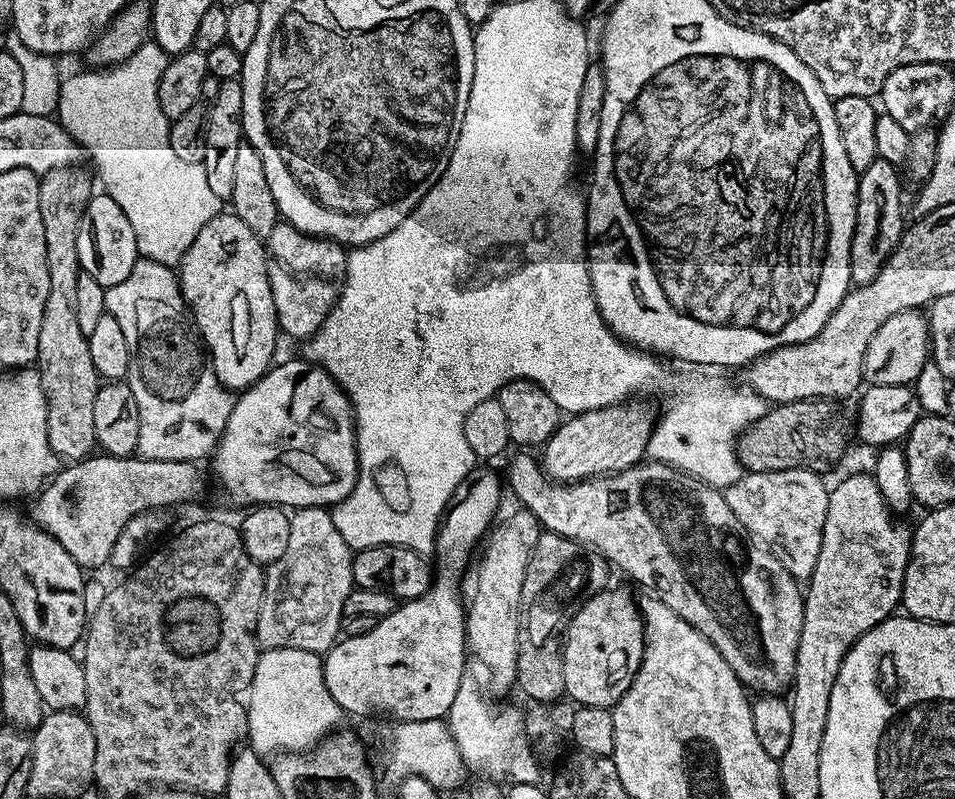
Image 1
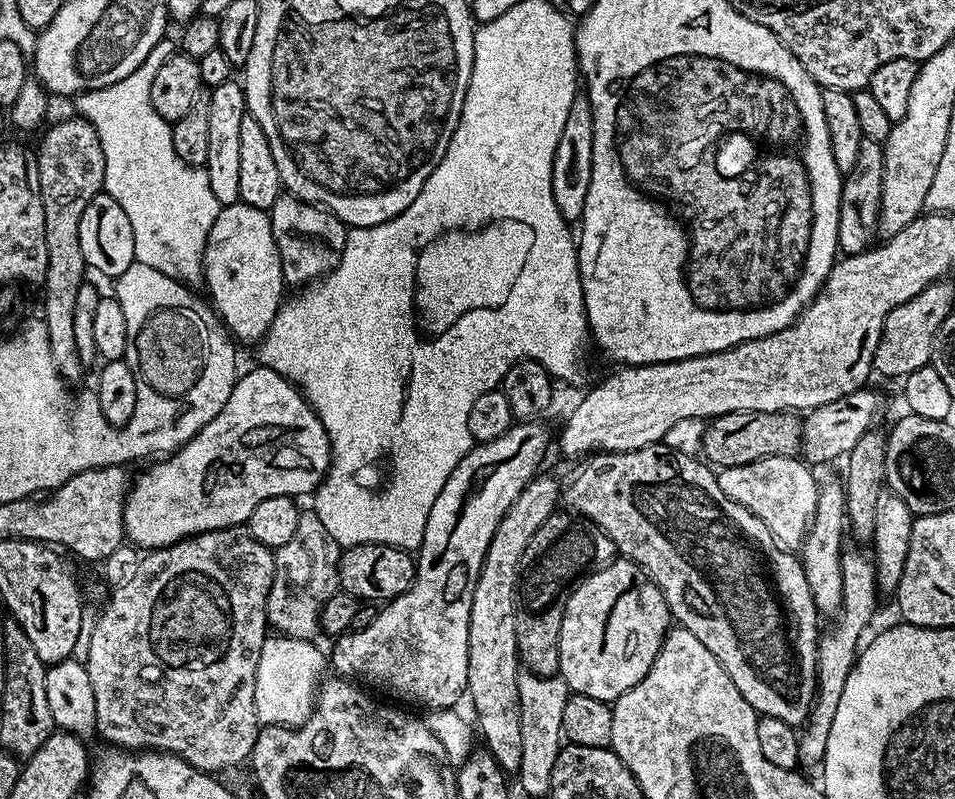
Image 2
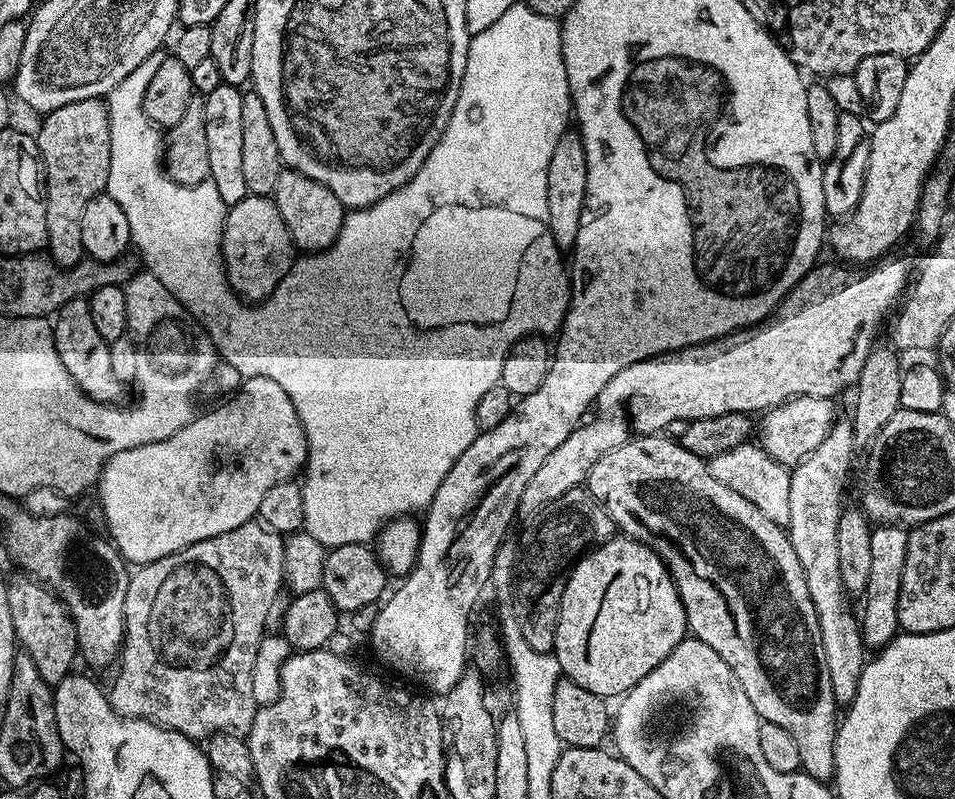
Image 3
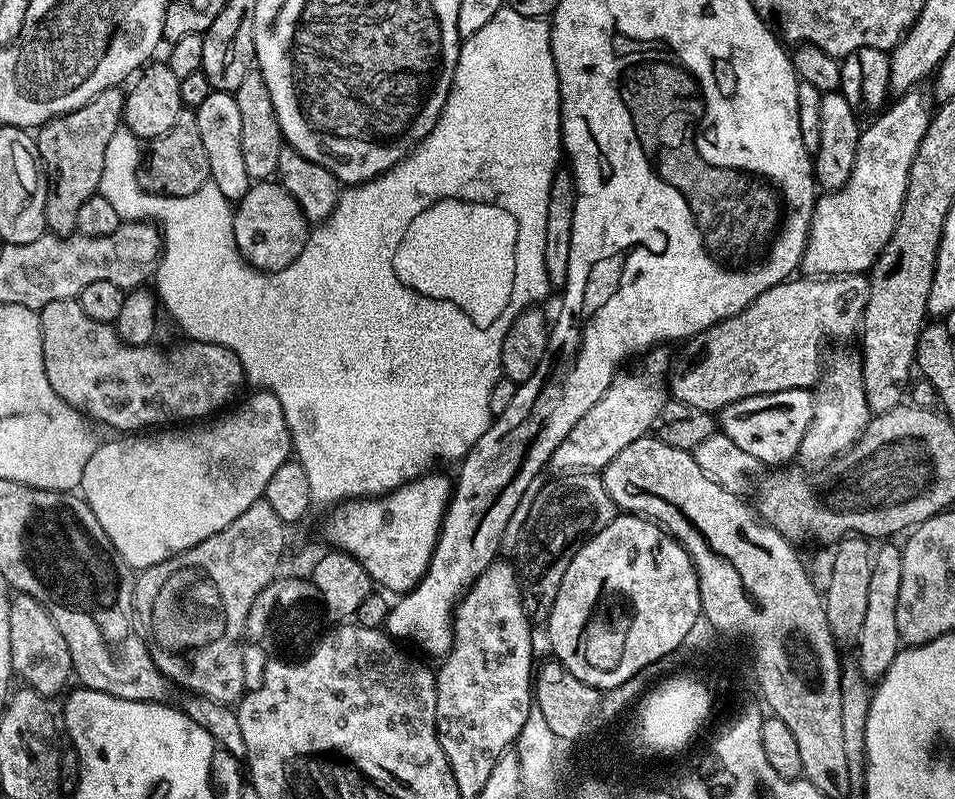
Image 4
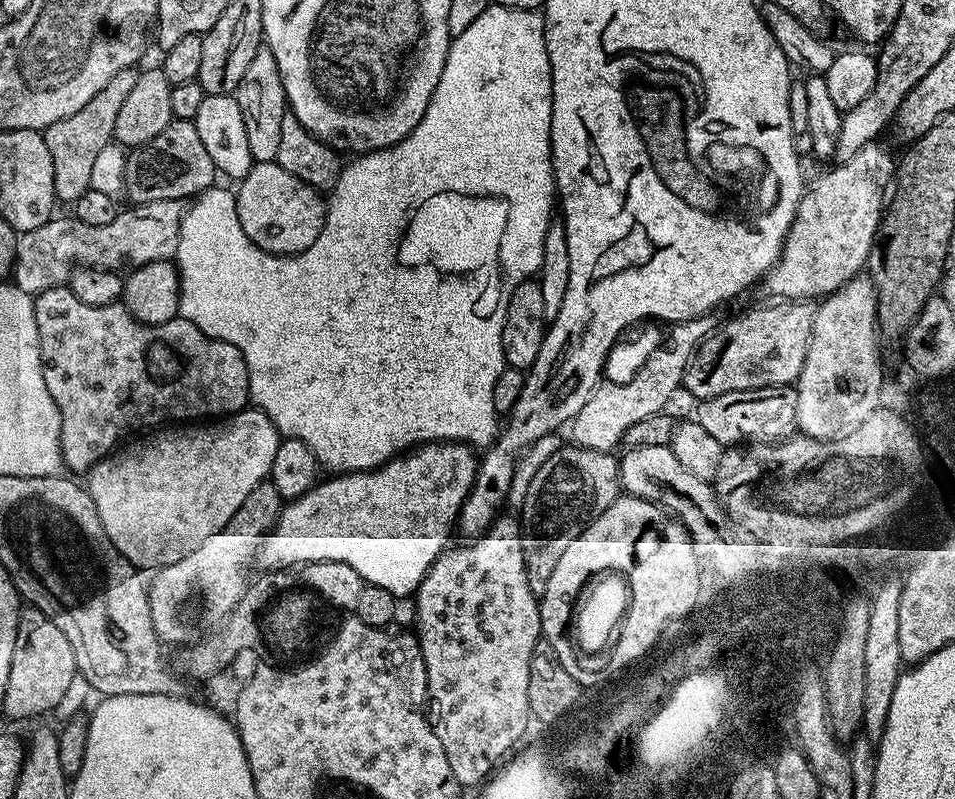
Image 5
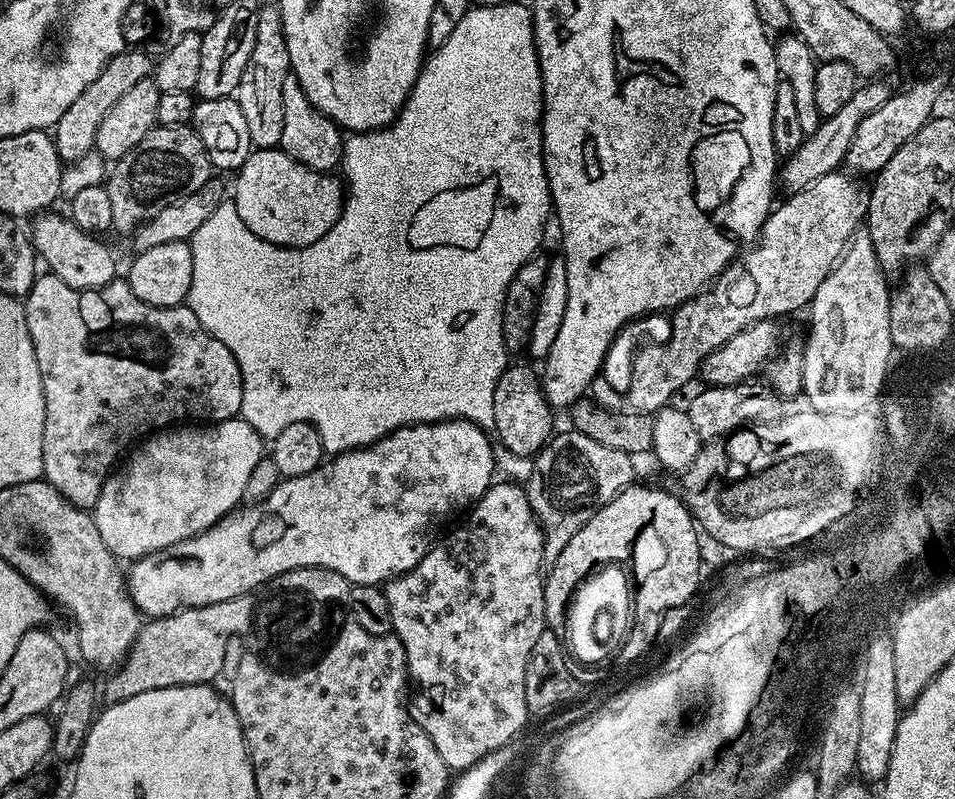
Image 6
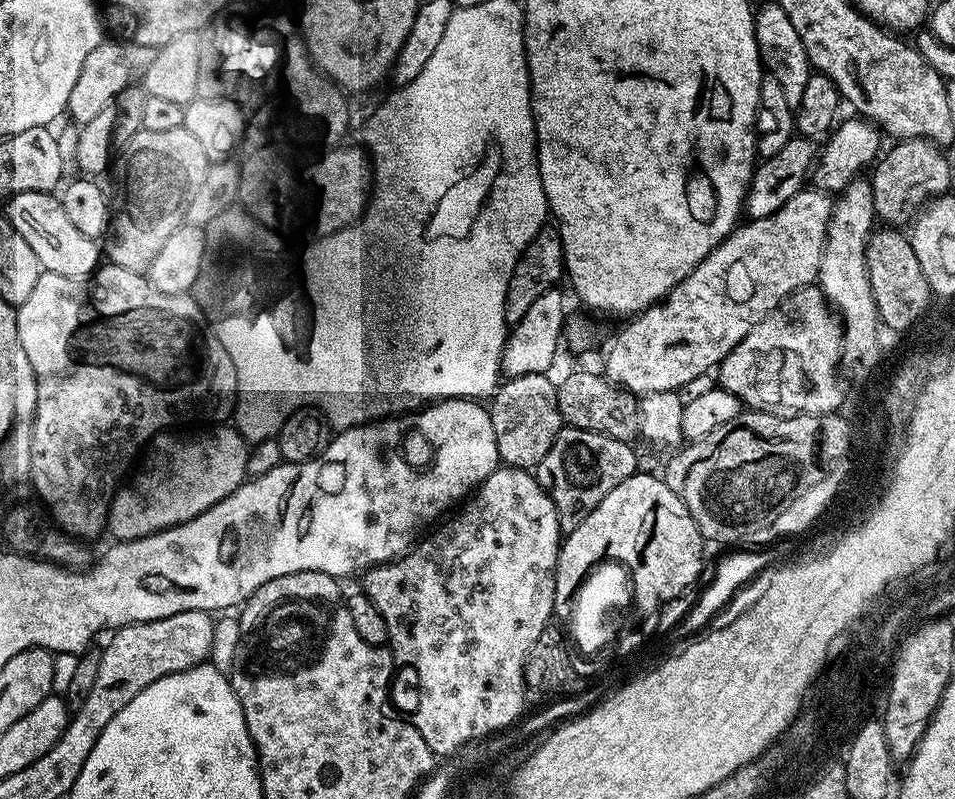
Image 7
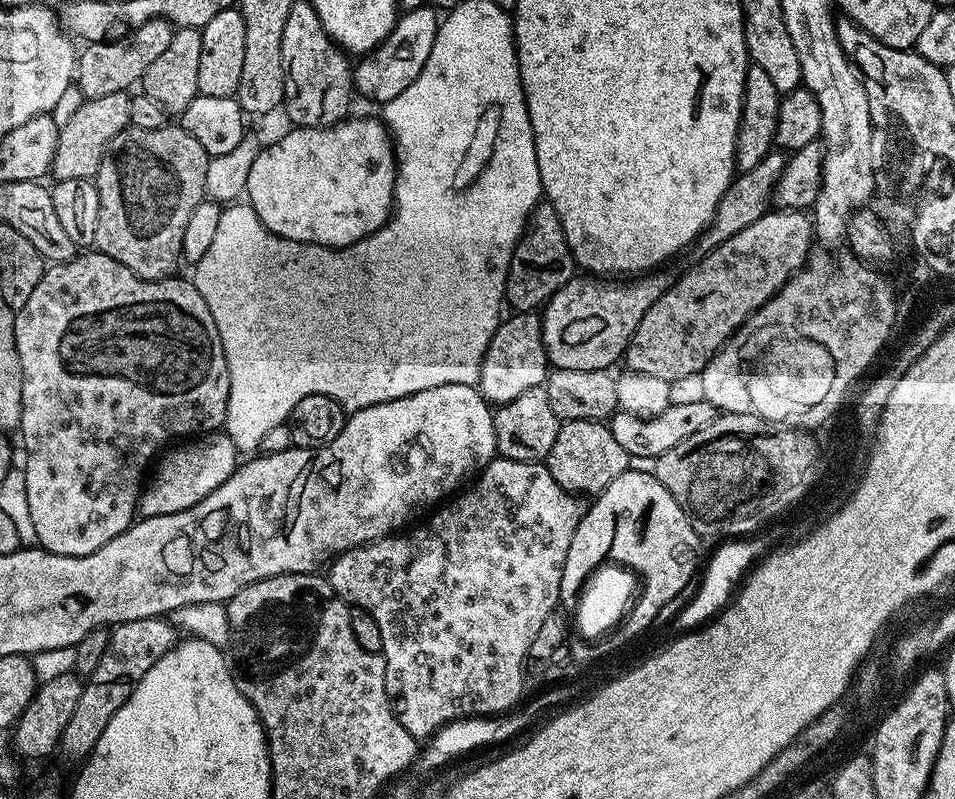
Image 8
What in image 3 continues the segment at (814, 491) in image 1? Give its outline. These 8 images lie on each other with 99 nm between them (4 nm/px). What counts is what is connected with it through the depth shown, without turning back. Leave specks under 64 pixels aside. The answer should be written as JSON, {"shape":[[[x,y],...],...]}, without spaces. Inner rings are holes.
{"shape":[[[747,442],[734,446],[707,461],[710,474],[722,482],[722,486],[730,486],[730,490],[742,494],[746,502],[754,502],[770,522],[787,526],[790,522],[790,478],[792,473],[786,465],[779,464],[770,454],[764,452],[756,442]]]}

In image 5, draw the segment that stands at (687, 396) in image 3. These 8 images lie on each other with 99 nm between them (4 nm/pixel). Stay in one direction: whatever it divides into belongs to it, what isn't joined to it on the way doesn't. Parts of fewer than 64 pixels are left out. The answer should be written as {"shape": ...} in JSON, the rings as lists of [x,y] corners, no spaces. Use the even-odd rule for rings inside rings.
{"shape":[[[781,299],[779,302],[768,302],[761,308],[752,308],[724,325],[717,327],[708,339],[696,347],[692,360],[684,371],[683,388],[690,390],[697,401],[718,398],[731,391],[754,391],[756,388],[782,387],[795,385],[796,379],[802,374],[802,362],[806,362],[806,350],[810,342],[812,329],[811,303],[803,300]]]}

